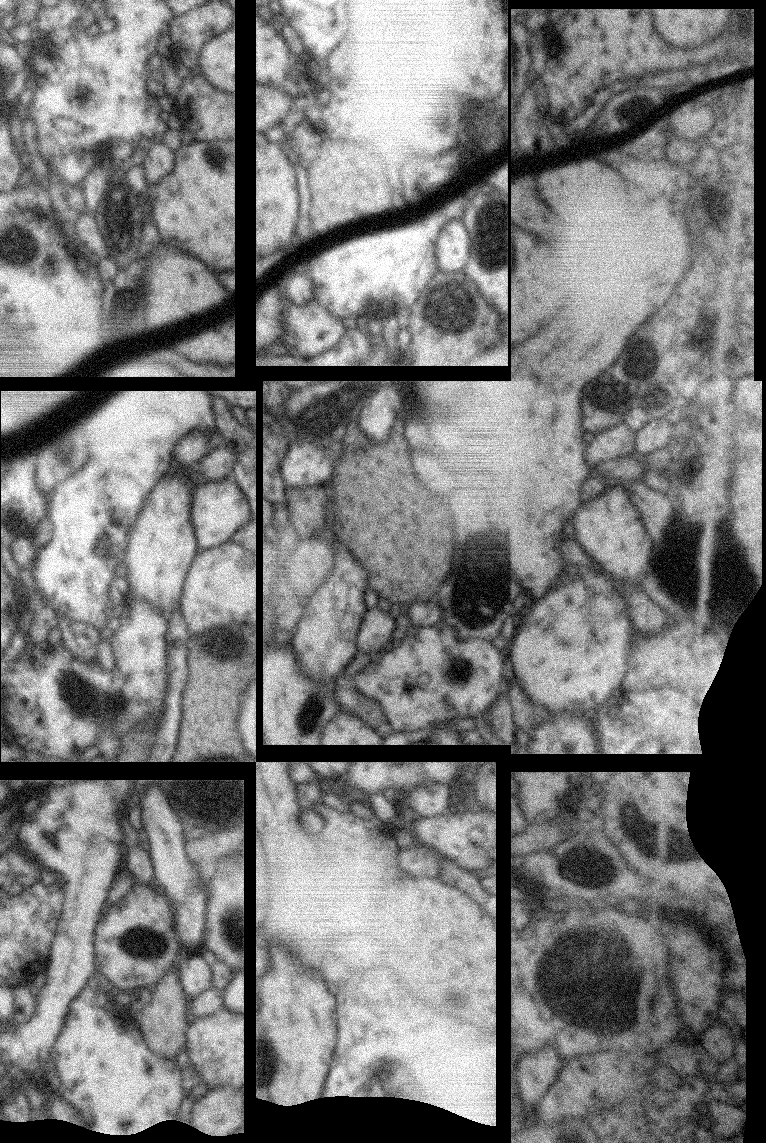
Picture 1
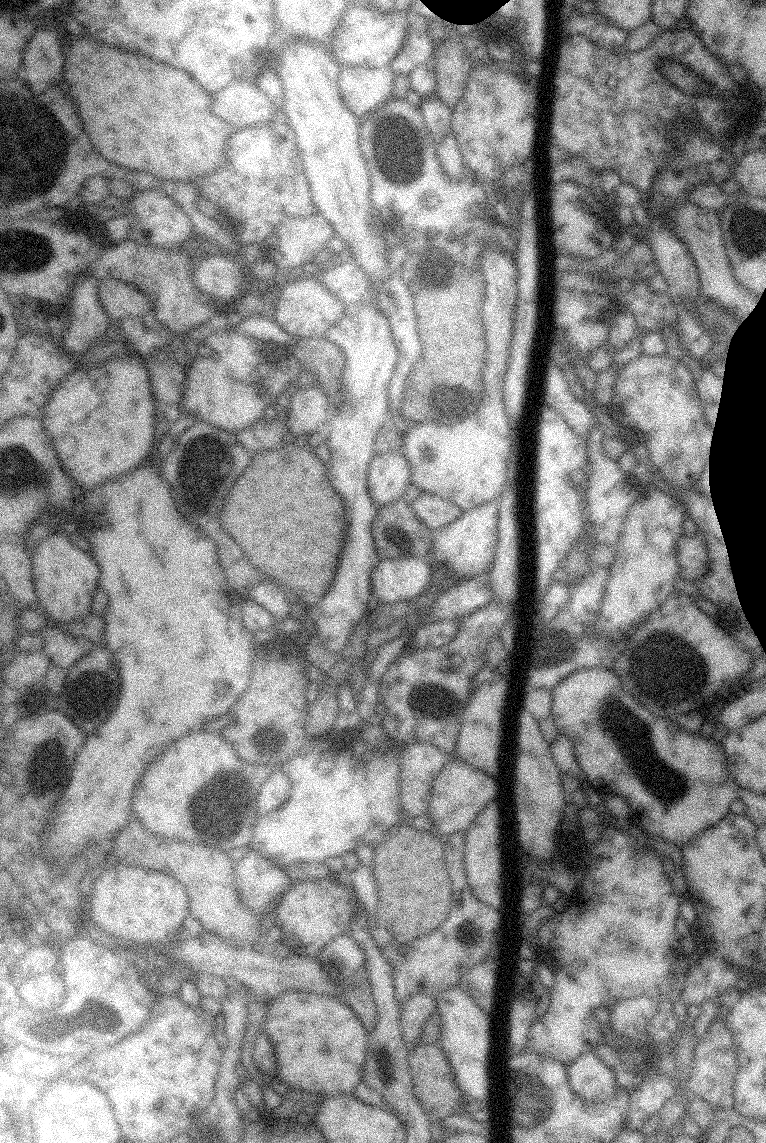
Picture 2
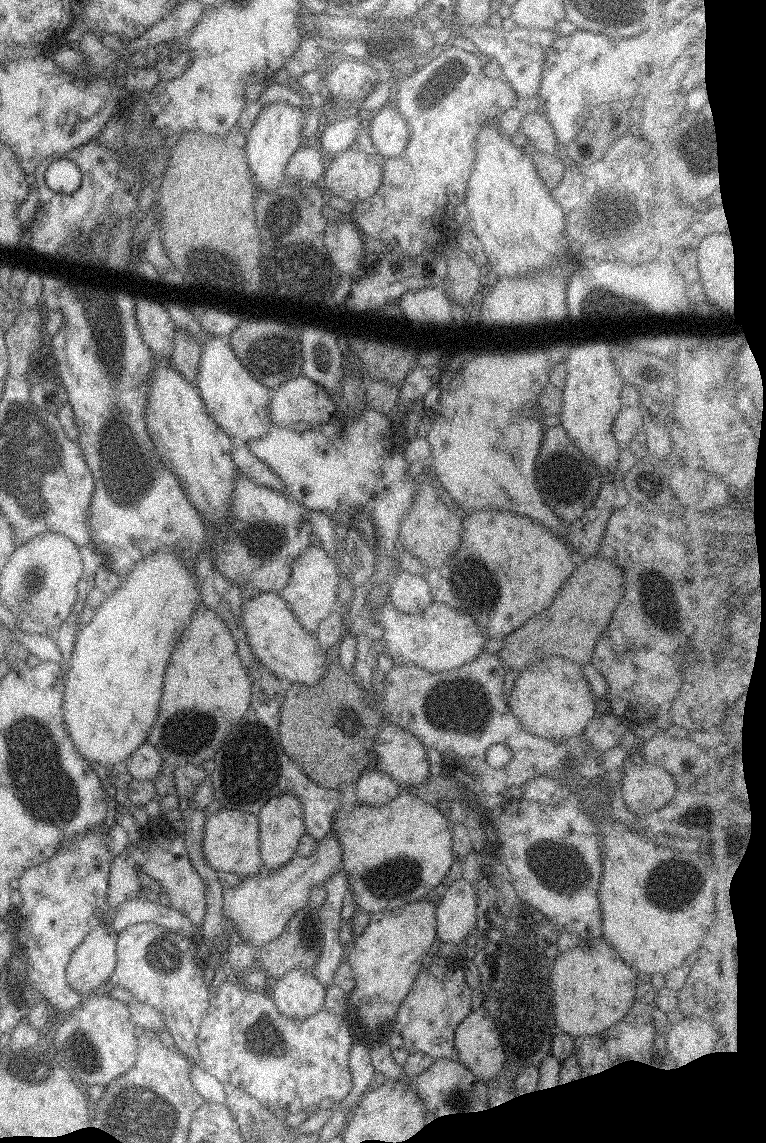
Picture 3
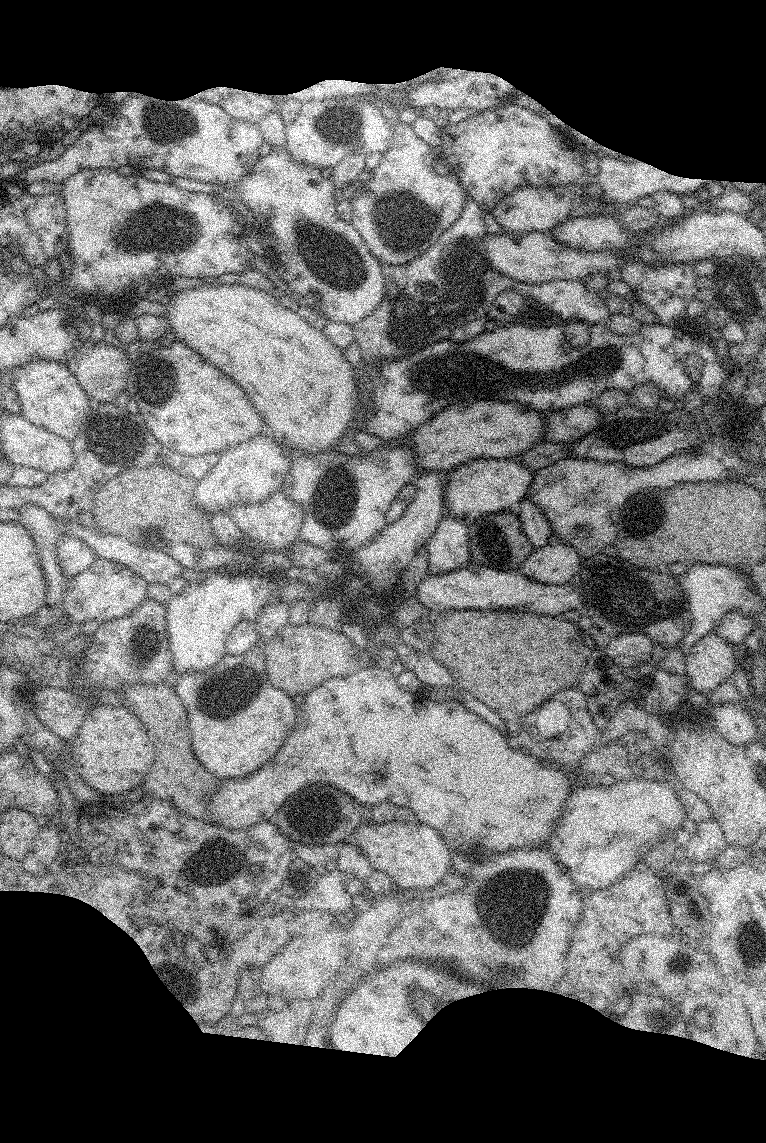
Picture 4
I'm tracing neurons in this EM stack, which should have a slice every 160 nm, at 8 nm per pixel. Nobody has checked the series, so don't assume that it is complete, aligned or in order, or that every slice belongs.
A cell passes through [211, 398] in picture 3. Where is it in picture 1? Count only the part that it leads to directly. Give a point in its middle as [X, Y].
[219, 508]

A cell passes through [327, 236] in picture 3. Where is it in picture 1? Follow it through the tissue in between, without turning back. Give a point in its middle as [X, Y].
[374, 634]

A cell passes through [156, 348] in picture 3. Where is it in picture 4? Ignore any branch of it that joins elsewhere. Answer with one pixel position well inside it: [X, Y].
[566, 427]

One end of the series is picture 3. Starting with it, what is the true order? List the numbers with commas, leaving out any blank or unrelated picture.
3, 4, 2, 1

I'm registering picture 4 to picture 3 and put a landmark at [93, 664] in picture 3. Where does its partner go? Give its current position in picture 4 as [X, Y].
[249, 308]

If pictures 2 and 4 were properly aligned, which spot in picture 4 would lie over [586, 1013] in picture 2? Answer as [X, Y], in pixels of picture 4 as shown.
[47, 260]

